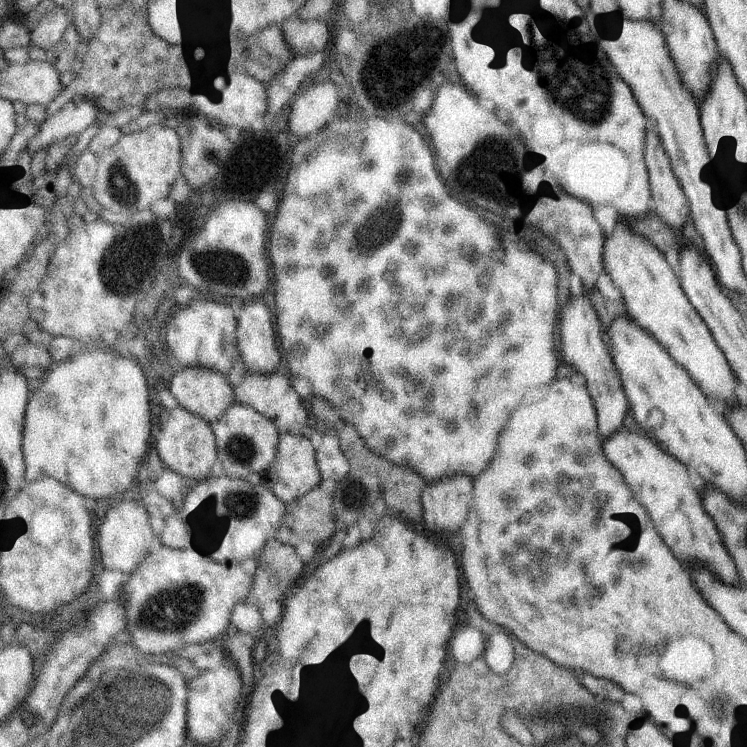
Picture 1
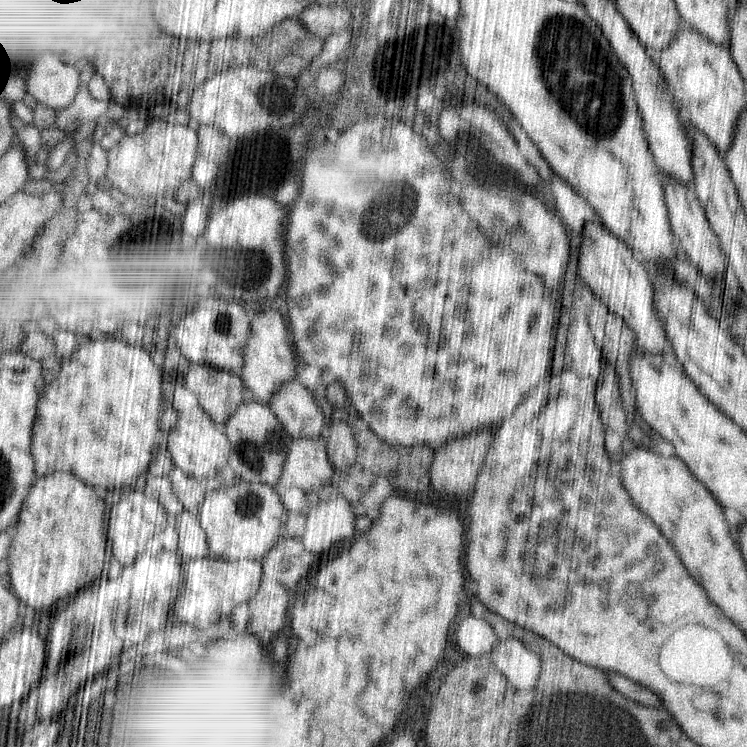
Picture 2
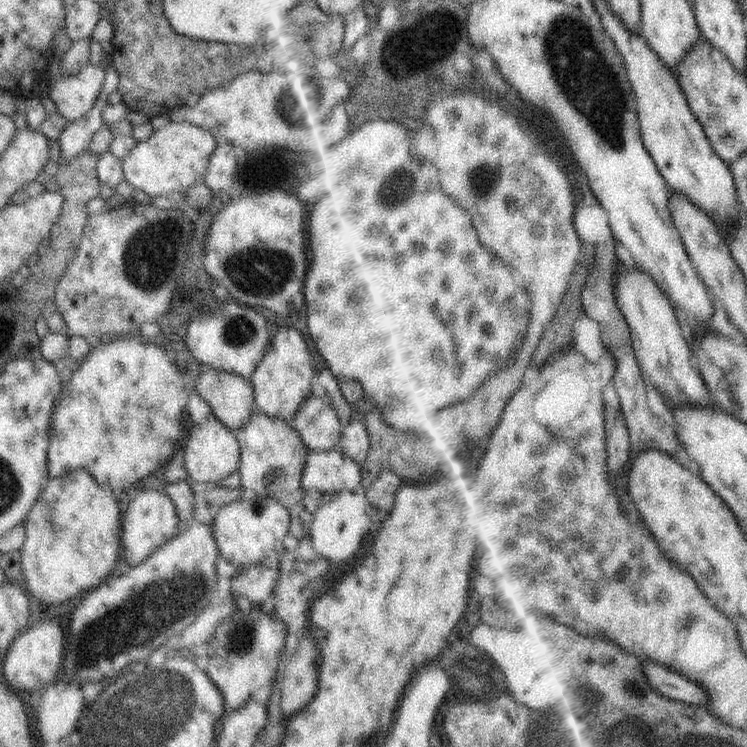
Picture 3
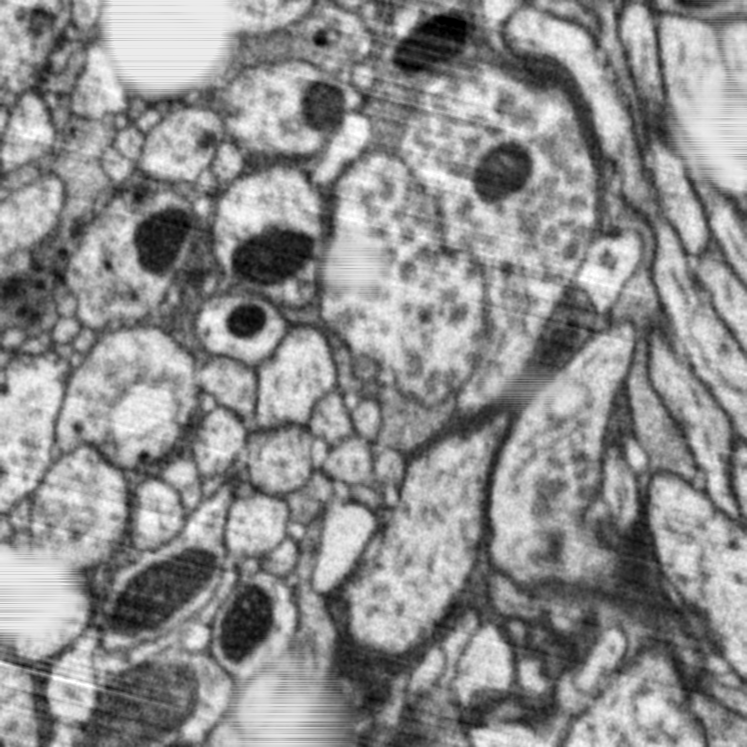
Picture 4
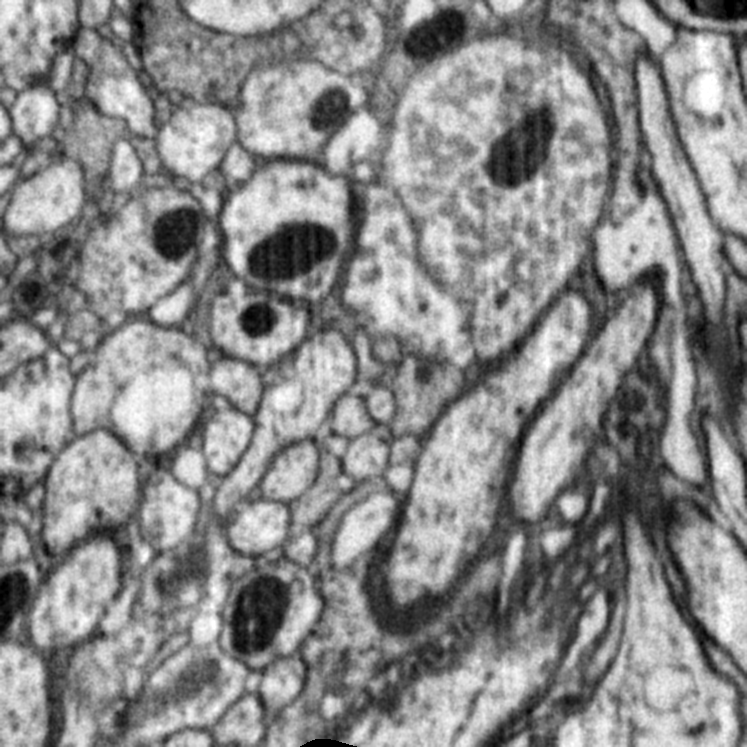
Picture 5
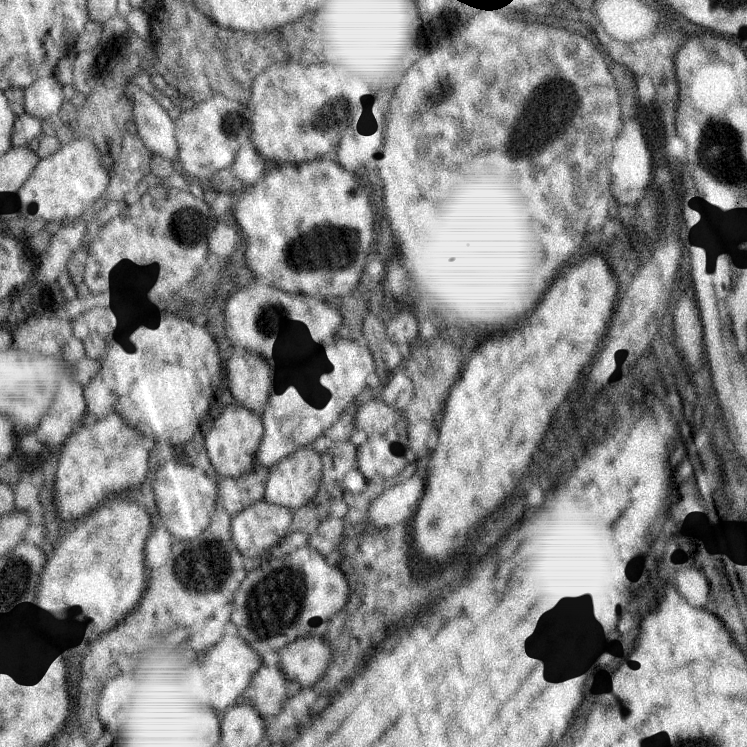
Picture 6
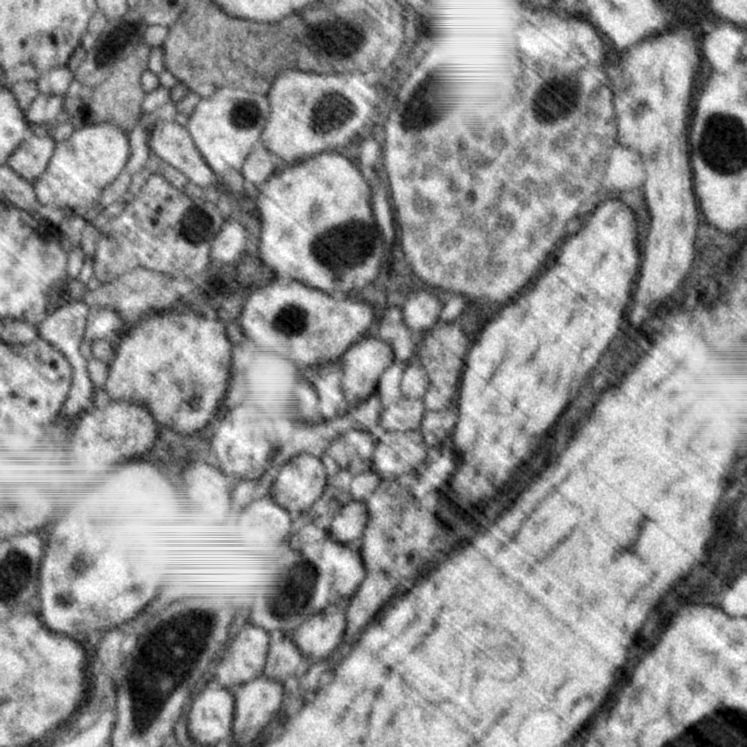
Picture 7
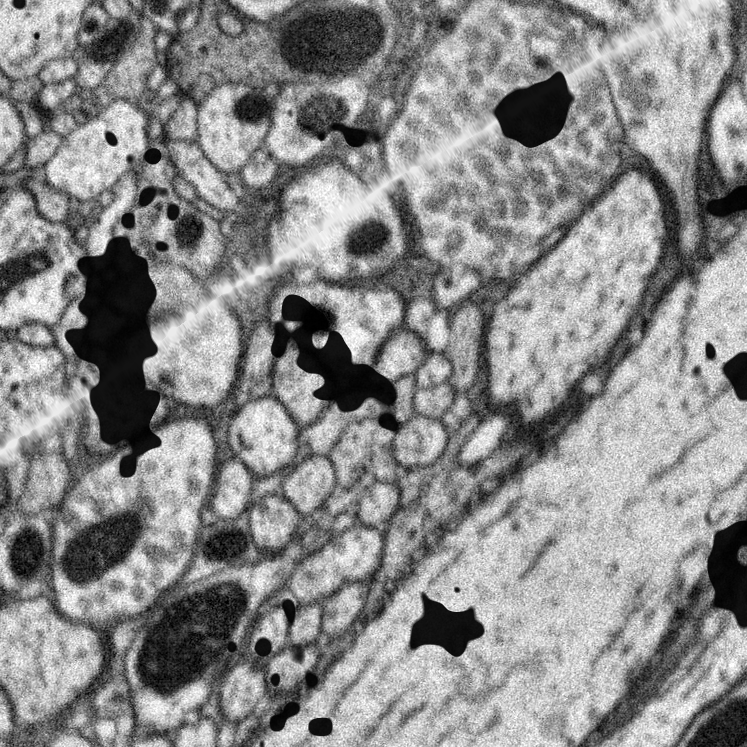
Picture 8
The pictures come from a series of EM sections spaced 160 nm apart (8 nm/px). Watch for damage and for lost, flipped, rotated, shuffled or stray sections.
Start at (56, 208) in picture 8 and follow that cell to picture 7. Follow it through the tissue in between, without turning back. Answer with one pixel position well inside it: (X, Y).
(1, 183)

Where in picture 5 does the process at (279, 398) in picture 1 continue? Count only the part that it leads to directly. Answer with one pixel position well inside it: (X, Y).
(349, 418)

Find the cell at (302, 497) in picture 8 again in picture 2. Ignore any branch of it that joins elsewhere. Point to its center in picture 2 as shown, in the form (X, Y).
(259, 444)

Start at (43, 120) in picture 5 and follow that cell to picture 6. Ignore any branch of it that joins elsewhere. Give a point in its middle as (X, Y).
(43, 100)

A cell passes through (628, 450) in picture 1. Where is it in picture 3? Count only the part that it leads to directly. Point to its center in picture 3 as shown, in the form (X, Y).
(696, 529)

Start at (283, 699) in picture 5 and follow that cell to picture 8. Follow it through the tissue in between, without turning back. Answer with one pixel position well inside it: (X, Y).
(339, 612)

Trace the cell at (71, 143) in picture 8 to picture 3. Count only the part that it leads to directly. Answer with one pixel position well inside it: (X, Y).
(13, 238)

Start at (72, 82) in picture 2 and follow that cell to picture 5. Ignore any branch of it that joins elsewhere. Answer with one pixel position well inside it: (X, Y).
(115, 89)

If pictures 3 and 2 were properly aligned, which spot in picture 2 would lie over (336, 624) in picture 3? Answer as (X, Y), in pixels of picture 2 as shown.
(333, 616)

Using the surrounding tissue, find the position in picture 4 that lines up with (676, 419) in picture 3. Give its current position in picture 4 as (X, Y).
(679, 427)

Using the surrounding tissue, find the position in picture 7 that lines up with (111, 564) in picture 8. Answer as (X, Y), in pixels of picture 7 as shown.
(105, 568)

